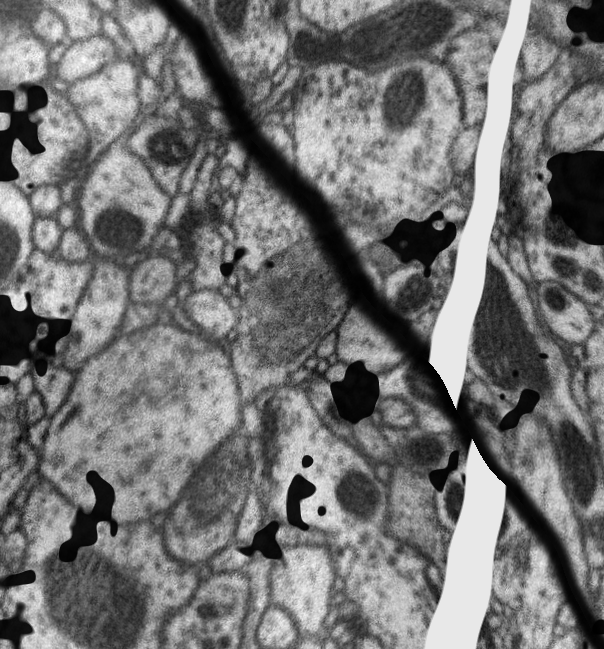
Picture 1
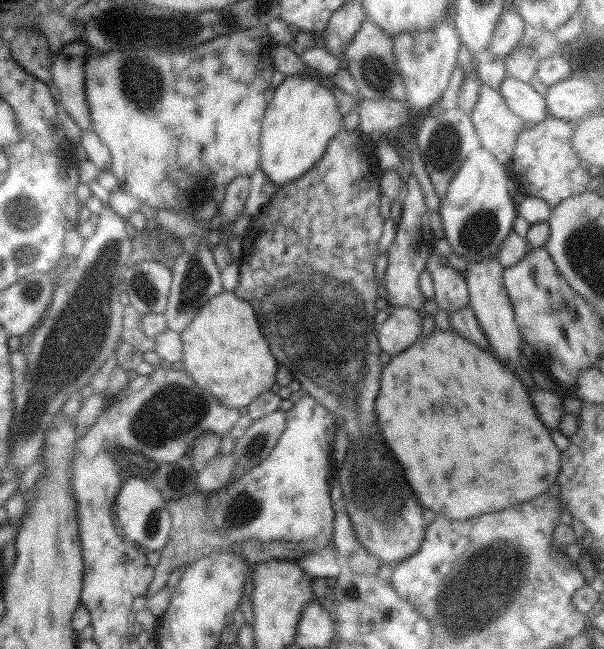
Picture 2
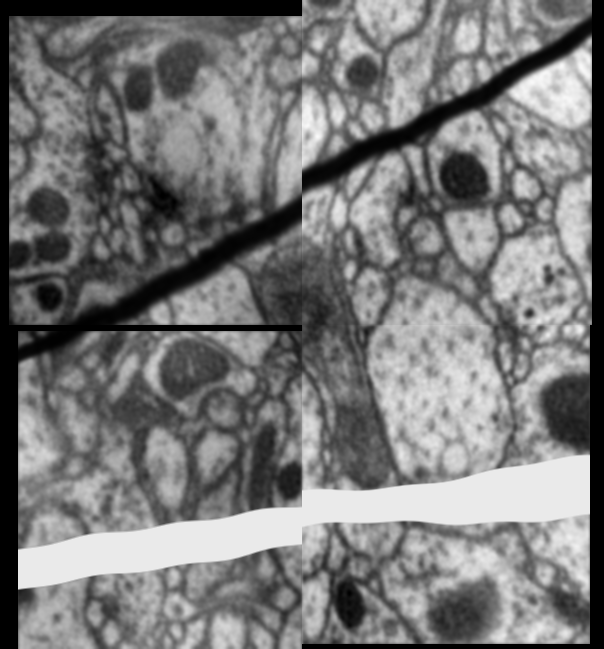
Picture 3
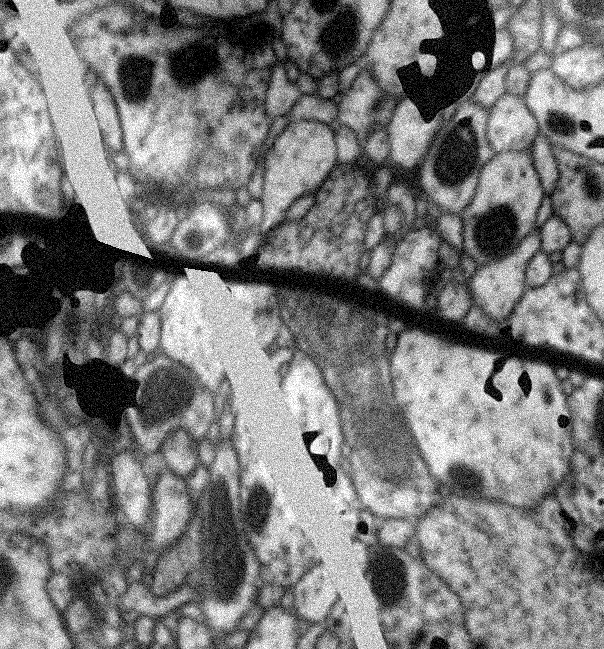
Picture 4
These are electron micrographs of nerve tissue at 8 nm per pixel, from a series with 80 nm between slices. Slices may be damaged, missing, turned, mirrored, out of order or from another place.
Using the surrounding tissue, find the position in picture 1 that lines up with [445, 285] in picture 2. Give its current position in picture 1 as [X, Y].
[156, 272]

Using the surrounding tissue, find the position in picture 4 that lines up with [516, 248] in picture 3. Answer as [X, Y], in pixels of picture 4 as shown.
[537, 300]

